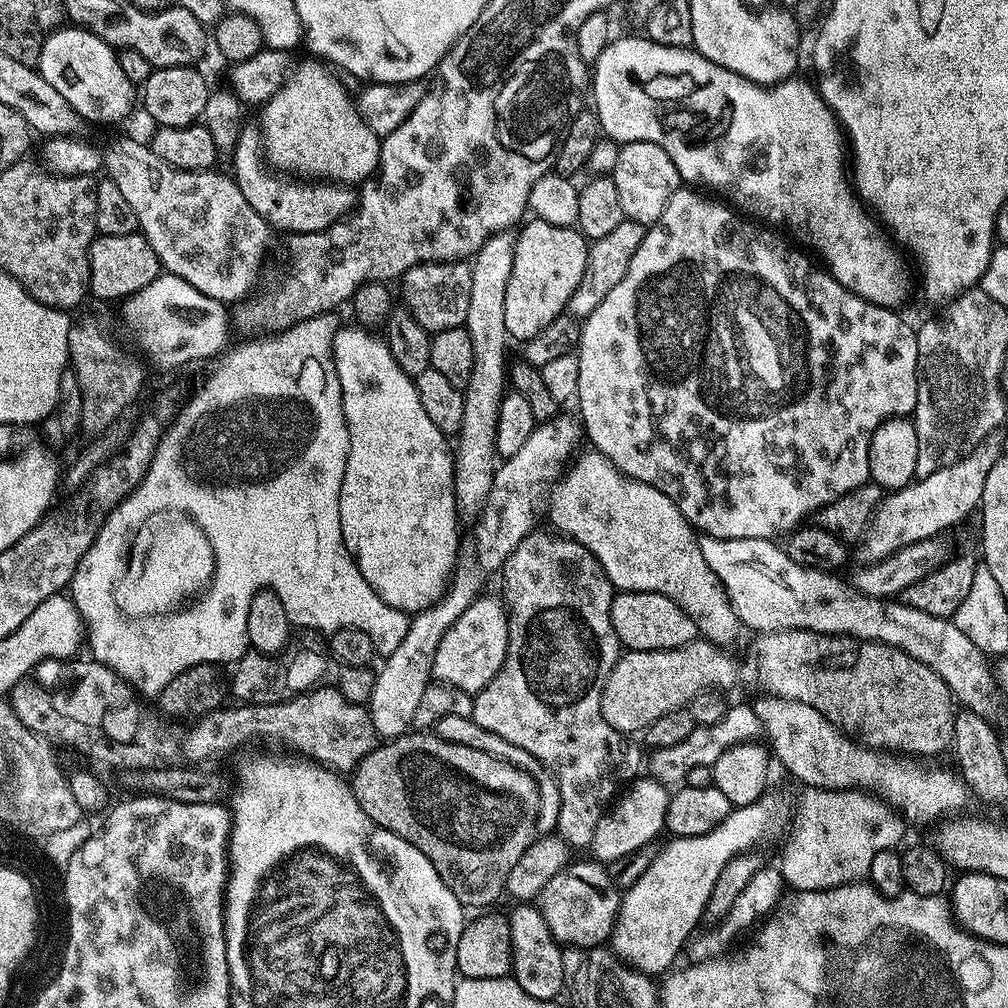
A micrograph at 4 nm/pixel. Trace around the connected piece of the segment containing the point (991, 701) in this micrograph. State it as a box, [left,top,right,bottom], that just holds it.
[698,535,1005,721]

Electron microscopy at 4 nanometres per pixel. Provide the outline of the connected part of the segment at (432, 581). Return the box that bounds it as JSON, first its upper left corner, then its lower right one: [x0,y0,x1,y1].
[331,327,461,614]

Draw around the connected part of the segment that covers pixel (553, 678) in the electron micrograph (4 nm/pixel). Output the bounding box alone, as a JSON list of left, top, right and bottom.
[471,531,642,849]

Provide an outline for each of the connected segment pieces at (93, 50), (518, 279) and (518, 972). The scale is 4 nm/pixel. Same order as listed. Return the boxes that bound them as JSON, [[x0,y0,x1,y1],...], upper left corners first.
[[38,26,134,124],[506,218,590,342],[507,902,566,1000]]

